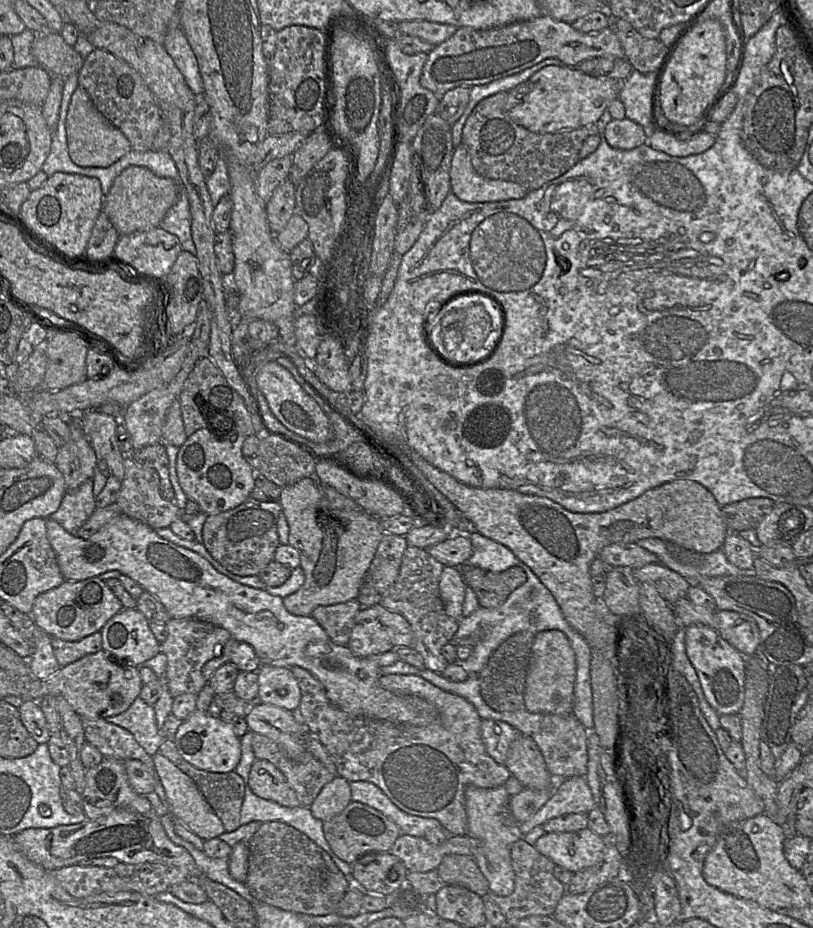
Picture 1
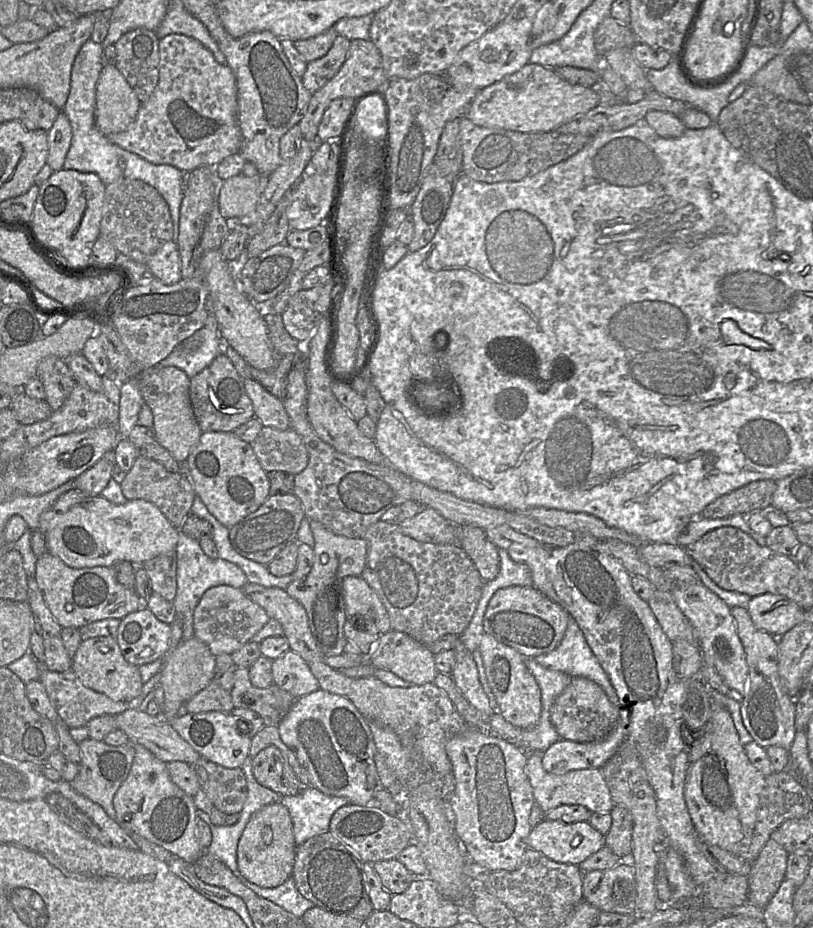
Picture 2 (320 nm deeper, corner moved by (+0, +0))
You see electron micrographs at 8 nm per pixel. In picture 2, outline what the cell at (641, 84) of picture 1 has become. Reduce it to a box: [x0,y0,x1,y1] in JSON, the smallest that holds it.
[645,56,747,123]

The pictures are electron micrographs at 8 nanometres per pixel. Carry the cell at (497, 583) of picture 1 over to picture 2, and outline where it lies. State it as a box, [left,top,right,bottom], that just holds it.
[458,526,499,581]

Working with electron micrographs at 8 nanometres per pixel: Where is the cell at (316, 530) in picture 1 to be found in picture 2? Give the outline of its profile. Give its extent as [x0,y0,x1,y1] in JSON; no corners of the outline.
[285,520,368,656]

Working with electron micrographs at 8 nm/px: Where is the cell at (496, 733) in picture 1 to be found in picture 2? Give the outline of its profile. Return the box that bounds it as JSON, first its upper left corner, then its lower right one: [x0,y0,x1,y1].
[451,641,496,717]

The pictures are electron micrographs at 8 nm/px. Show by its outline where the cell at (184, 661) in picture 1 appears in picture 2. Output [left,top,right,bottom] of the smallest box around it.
[194,586,269,656]

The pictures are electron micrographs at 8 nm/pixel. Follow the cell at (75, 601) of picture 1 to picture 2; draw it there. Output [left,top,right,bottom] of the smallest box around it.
[35,552,147,629]

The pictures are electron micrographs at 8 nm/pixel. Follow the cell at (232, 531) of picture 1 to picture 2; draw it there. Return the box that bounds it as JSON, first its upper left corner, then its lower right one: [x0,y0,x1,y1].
[229,493,305,565]

